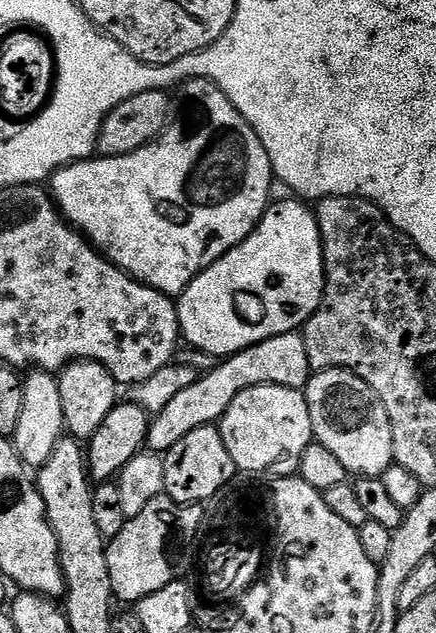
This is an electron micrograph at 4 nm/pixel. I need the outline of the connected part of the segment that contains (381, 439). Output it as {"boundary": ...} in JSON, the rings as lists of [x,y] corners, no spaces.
{"boundary":[[[328,367],[326,371],[317,371],[312,374],[305,388],[309,417],[313,421],[314,442],[325,445],[329,453],[337,456],[337,461],[345,465],[345,469],[355,477],[381,477],[395,463],[393,449],[393,429],[389,421],[389,413],[373,393],[370,385],[352,371],[342,371],[340,367]]]}

